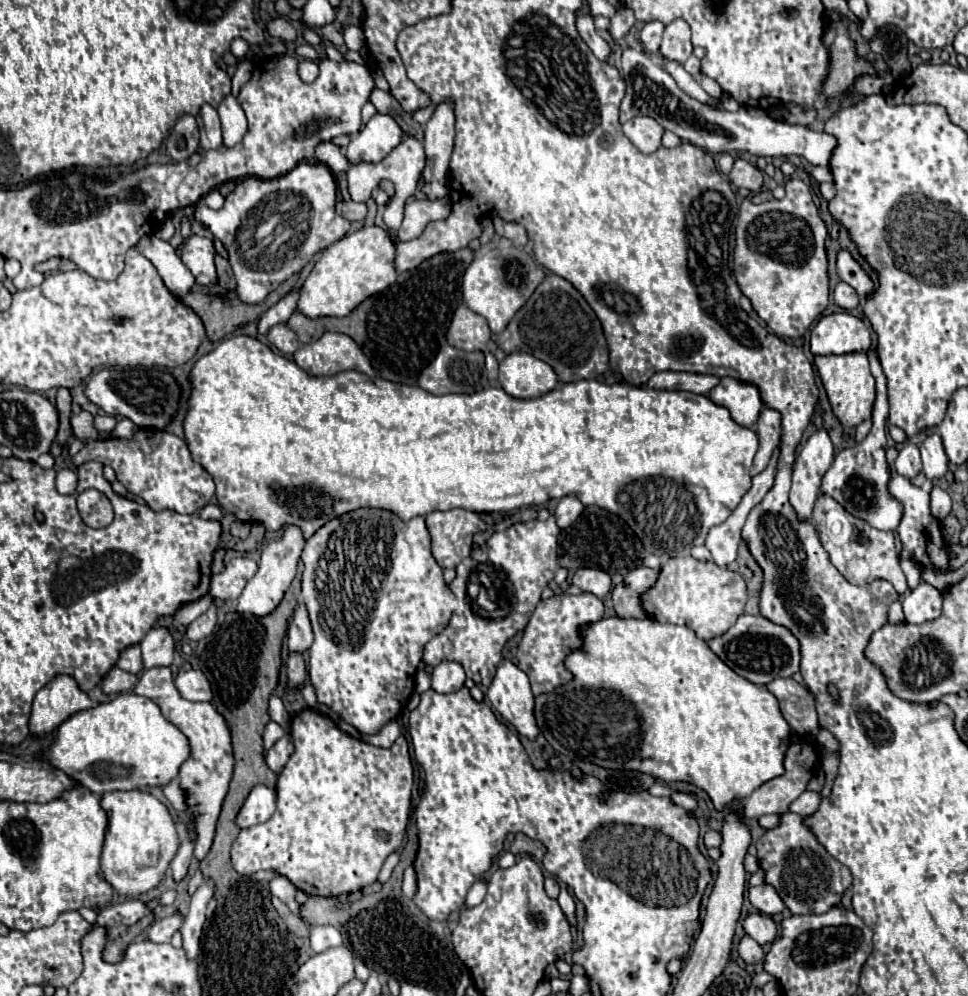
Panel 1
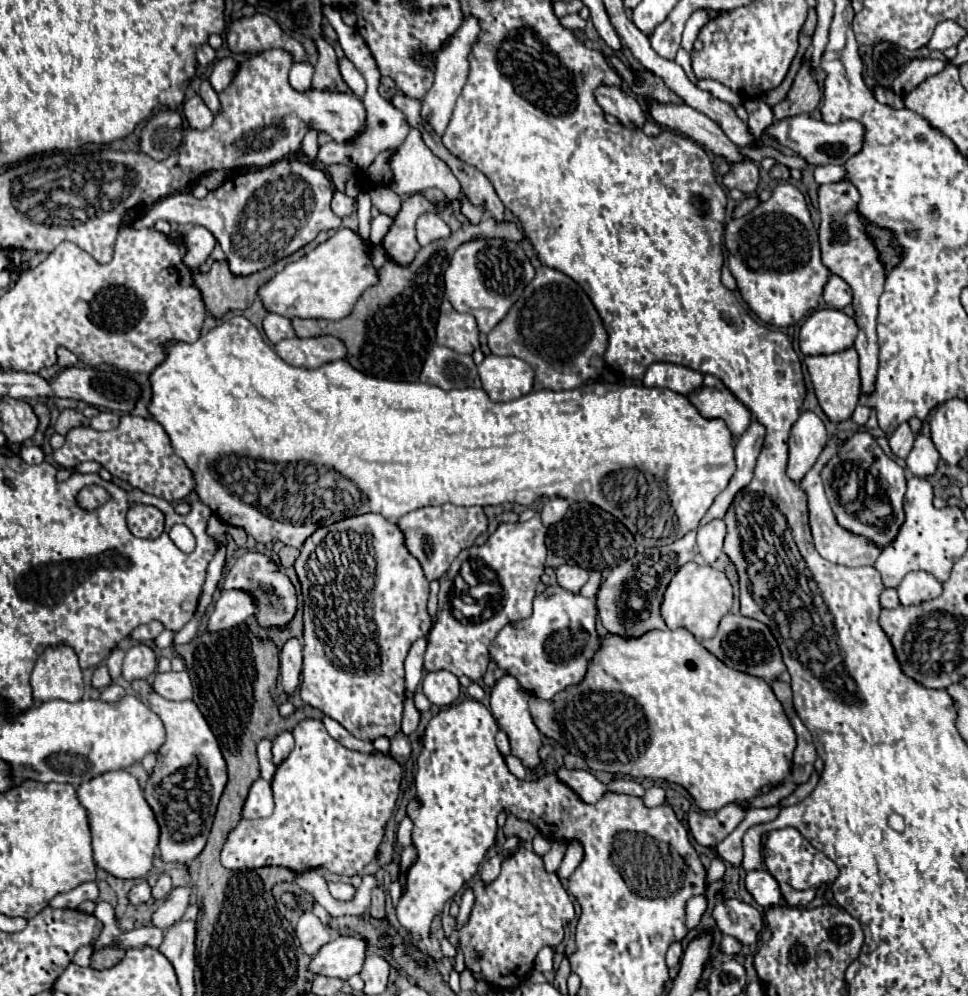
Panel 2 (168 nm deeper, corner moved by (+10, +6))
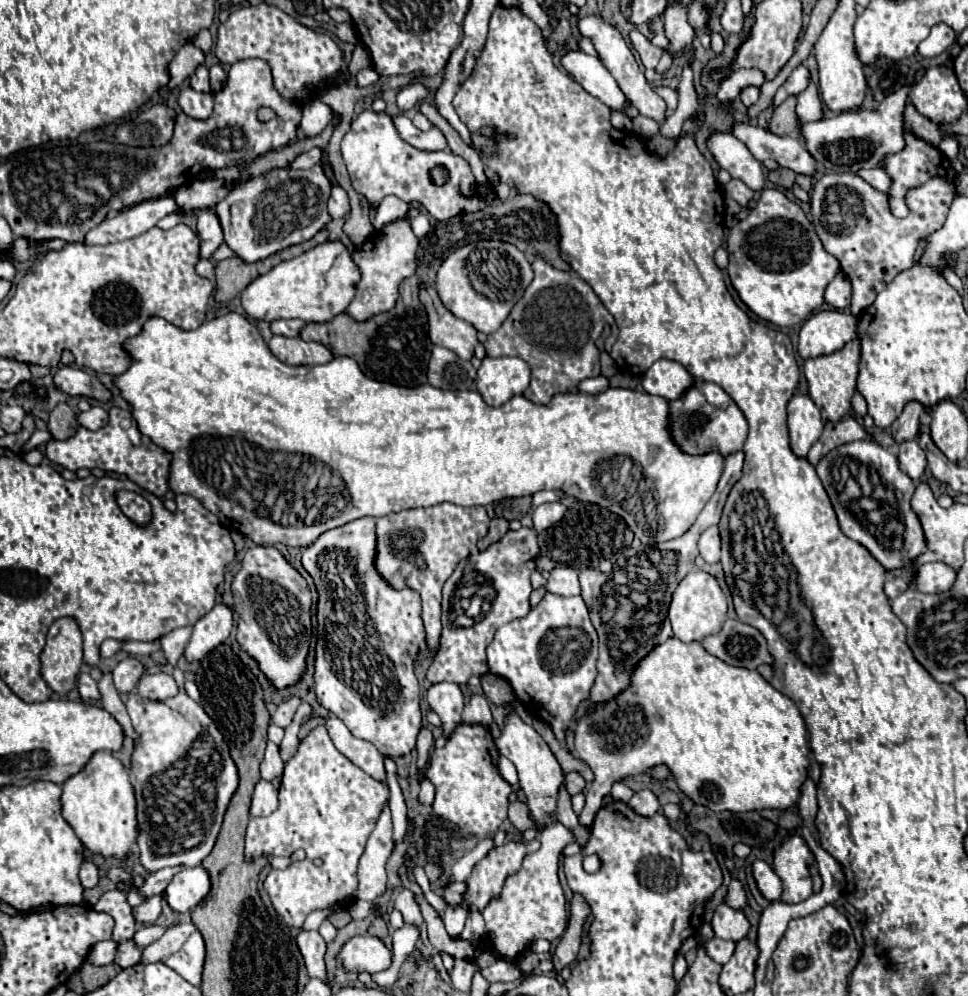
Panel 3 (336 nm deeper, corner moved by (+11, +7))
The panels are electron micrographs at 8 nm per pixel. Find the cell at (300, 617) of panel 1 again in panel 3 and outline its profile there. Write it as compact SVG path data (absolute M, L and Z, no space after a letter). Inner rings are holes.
M297 694L289 696L287 700L283 700L283 702L277 706L275 714L273 714L273 722L275 722L277 726L283 726L283 728L285 728L285 726L291 722L291 718L293 718L293 714L295 714L295 710L297 710L299 704L301 704L301 698L299 698Z

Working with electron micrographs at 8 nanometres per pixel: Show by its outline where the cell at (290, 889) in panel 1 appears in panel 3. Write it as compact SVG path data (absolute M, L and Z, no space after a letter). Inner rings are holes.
M301 930L297 936L297 946L303 954L307 972L311 978L323 978L327 980L327 972L325 972L325 940L321 938L321 934L317 930Z

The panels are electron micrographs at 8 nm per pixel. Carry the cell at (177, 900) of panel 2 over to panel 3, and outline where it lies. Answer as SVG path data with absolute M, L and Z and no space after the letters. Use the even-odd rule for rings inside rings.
M203 866L185 868L173 876L165 890L165 900L175 912L189 912L207 896L209 888L209 874Z

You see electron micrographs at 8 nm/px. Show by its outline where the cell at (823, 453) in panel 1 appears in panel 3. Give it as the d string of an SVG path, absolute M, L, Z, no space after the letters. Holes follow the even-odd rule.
M795 394L787 404L787 414L789 414L787 426L789 426L791 450L795 456L805 458L809 448L823 434L825 422L821 418L821 412L809 396Z

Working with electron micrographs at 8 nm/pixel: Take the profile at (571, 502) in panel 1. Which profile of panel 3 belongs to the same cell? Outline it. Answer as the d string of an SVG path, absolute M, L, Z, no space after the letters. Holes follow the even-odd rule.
M551 502L551 504L543 504L539 508L535 508L535 514L533 514L533 526L537 532L549 528L551 524L559 522L565 514L565 506L561 502Z

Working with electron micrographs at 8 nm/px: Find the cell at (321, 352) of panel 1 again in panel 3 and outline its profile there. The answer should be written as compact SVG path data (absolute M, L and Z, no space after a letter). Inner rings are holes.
M273 336L269 340L269 350L285 364L291 366L313 366L313 364L327 364L333 360L333 354L327 346L319 342L305 342L301 338L285 338Z

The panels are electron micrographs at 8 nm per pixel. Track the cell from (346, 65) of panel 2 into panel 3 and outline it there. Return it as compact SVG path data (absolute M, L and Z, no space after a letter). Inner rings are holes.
M365 68L365 70L359 70L355 74L355 80L357 80L359 86L371 86L371 84L375 84L379 80L379 74L373 68Z

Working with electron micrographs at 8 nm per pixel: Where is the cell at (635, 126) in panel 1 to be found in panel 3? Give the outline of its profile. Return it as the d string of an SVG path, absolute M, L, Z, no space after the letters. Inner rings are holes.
M569 50L563 56L563 66L585 88L585 92L599 98L611 110L623 110L627 98L597 56Z

